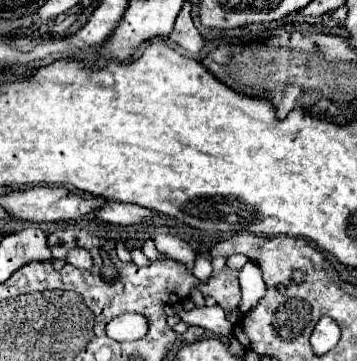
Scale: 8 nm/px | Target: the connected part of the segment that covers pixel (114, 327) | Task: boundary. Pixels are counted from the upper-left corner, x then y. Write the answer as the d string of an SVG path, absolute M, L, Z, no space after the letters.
M122 313L106 325L108 337L116 341L136 341L148 331L148 319L140 313Z

